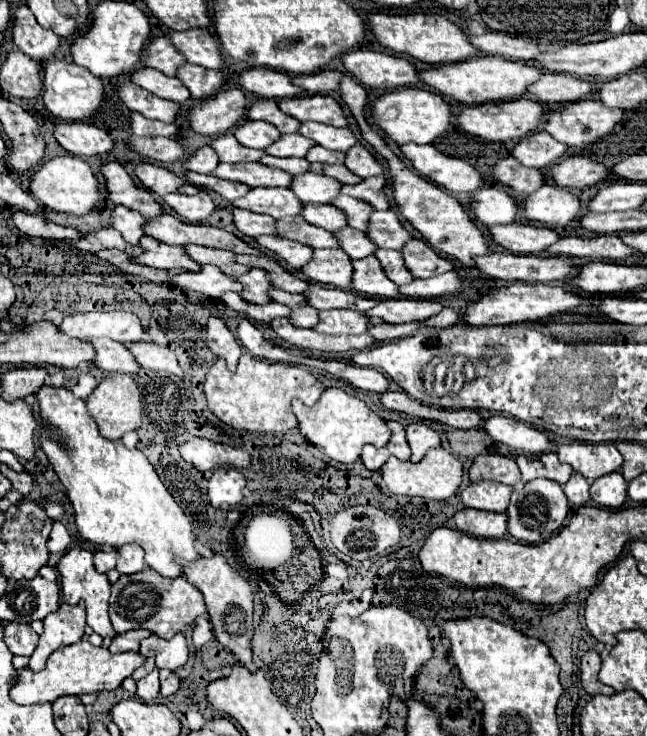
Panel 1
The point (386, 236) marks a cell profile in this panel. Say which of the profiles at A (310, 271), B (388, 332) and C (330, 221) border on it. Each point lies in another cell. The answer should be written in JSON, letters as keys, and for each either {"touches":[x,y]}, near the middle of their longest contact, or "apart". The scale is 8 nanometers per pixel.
{"A":"apart","B":"apart","C":"apart"}

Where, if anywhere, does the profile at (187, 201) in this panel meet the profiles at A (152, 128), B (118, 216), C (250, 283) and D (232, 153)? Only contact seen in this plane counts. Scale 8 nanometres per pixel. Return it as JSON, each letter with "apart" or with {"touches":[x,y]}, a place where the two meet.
{"A":"apart","B":"apart","C":"apart","D":"apart"}

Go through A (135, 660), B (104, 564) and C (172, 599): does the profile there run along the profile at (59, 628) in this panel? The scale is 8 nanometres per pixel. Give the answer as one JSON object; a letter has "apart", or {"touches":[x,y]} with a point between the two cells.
{"A":{"touches":[49,656]},"B":"apart","C":"apart"}

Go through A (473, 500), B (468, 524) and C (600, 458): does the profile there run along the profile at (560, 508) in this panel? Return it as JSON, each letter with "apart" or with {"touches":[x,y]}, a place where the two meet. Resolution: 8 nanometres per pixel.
{"A":{"touches":[509,499]},"B":{"touches":[506,524]},"C":"apart"}

